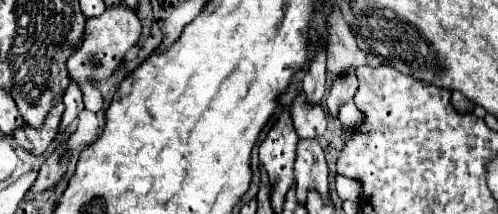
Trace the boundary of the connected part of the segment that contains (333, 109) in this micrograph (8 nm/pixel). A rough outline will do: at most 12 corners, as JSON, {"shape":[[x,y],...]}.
{"shape":[[356,72],[346,78],[332,78],[326,98],[328,112],[338,116],[342,102],[354,98],[358,90]]}

